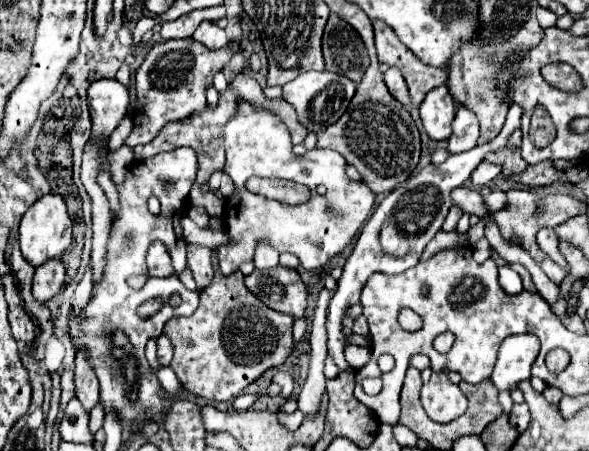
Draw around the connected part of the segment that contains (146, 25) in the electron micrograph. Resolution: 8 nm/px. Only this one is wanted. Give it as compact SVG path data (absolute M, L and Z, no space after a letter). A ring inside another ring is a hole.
M141 18L141 20L137 22L137 26L135 26L135 30L133 30L133 44L139 44L139 42L141 42L141 36L155 26L153 22L155 22L153 18Z

